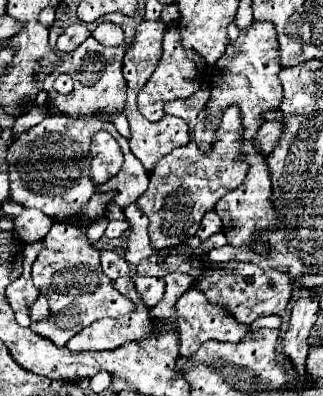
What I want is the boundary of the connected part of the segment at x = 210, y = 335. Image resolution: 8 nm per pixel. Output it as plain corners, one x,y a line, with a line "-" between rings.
189,288
177,302
177,314
179,314
179,334
181,334
181,354
187,358
197,352
197,348
207,340
221,340
221,342
241,342
243,336
249,334
247,324
239,324
233,316
229,316
219,306
213,306
207,302
205,294
197,288

